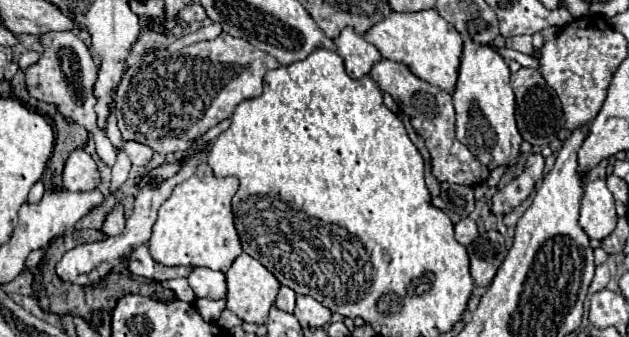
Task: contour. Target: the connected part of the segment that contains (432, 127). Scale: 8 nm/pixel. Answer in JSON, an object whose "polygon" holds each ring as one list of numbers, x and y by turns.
{"polygon":[[382,59,378,61,372,71,370,77,378,83,378,87,386,93,390,93,390,97,396,101,396,105,410,117,418,117,420,121,426,123,412,123,412,127,416,129,416,133,424,139,424,145,430,153,430,169,434,173,434,177,438,181,448,181,448,183,460,183,460,185,468,185,468,187,476,187,480,183,484,183,490,175,488,169,484,169,480,165,480,161,476,161,476,157,468,151,466,145,462,145,456,139,454,133,454,107,452,107,452,95,418,79,416,75,412,75,408,71,408,67,404,67,402,63,390,61,390,59]]}

